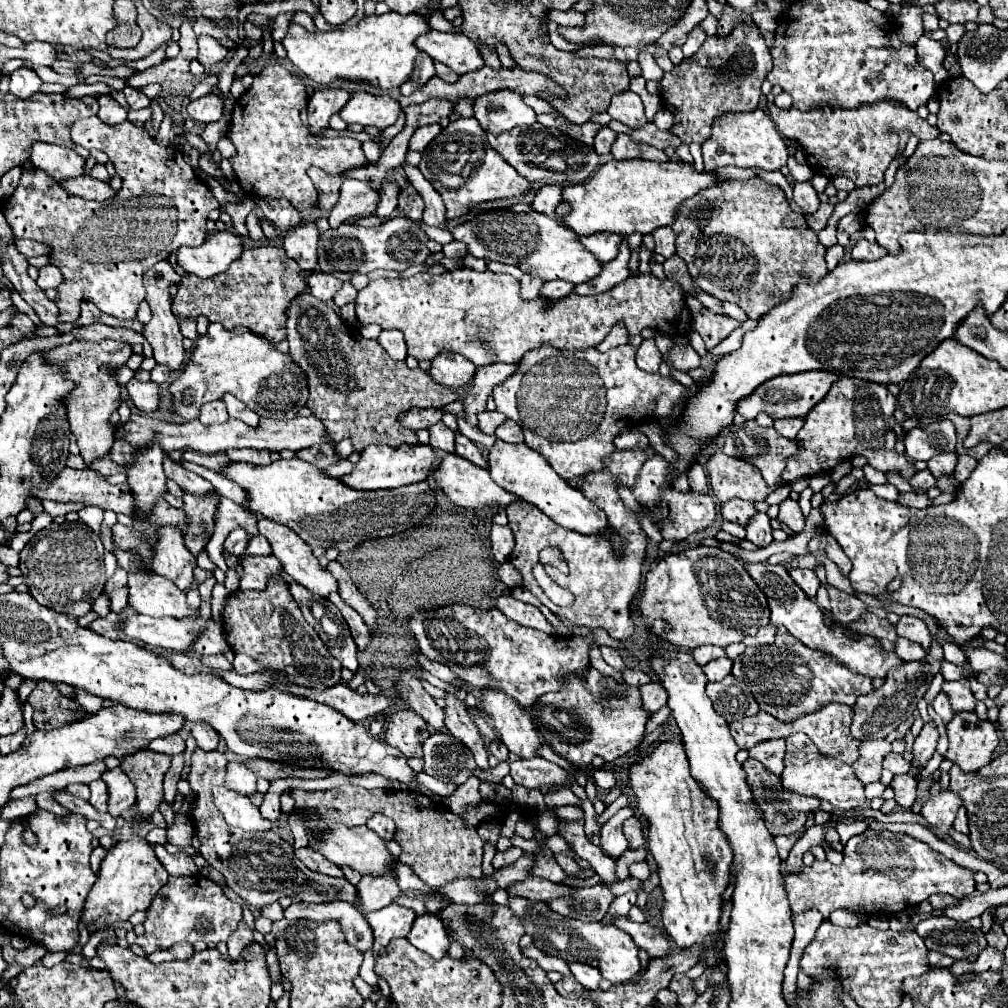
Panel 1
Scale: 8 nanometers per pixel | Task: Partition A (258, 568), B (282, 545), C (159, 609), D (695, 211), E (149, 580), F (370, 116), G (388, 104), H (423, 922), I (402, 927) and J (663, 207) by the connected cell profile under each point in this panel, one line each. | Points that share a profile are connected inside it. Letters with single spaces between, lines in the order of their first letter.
A
B
C E
D
F G
H
I
J

